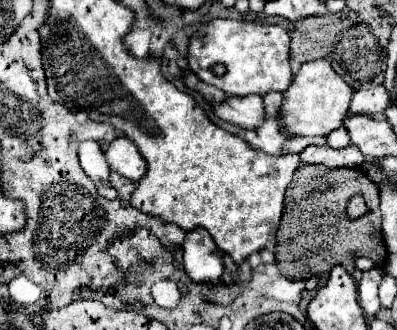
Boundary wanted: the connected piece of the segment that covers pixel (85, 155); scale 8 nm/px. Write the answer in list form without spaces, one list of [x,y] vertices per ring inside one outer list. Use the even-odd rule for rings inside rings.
[[[88,140],[88,142],[82,142],[80,144],[80,164],[82,164],[82,170],[88,174],[88,178],[96,184],[98,188],[98,194],[100,196],[106,196],[106,188],[110,186],[108,178],[110,178],[110,168],[104,160],[104,152],[100,148],[98,142],[94,140]]]

